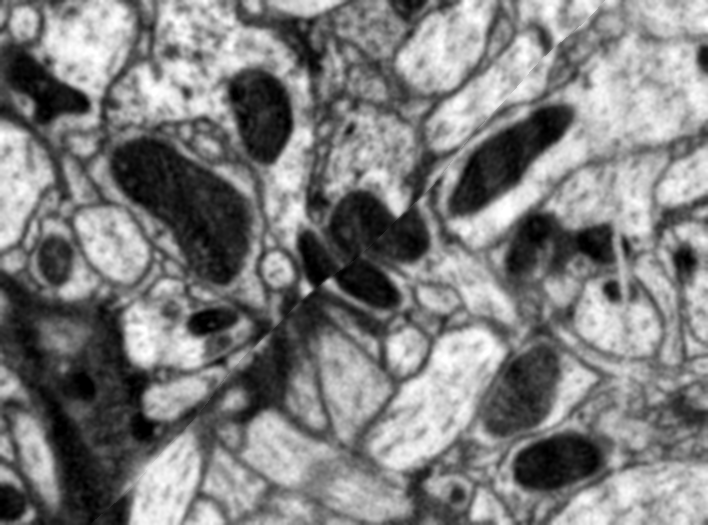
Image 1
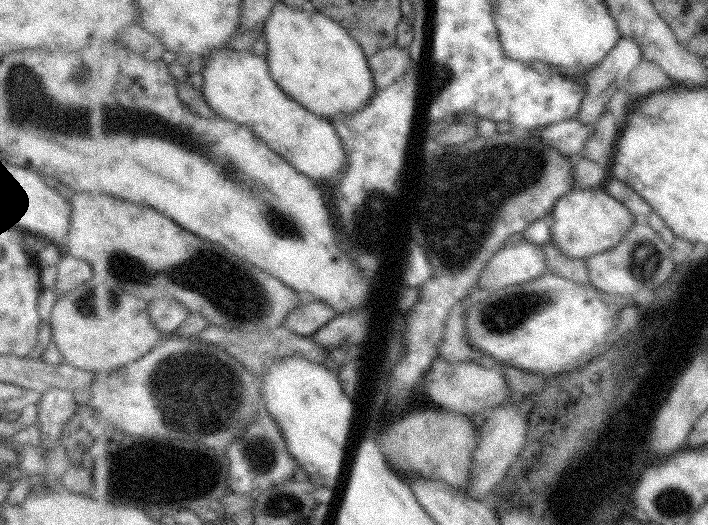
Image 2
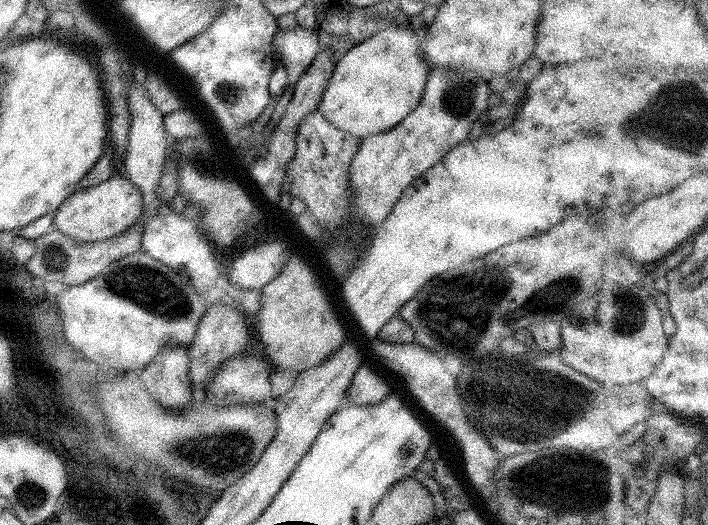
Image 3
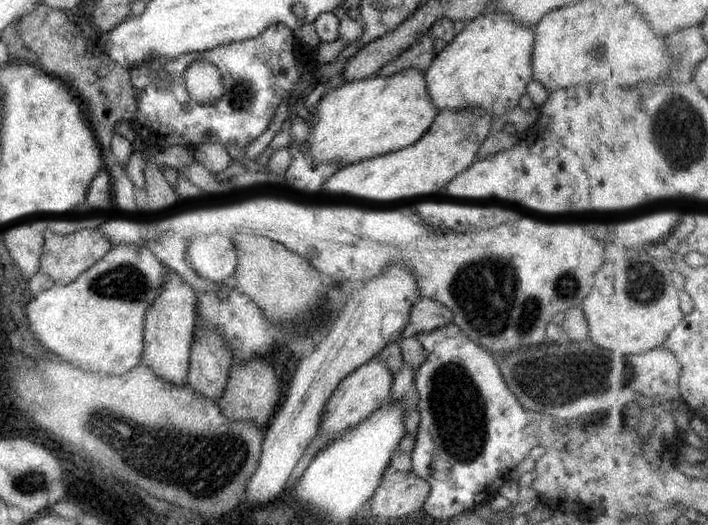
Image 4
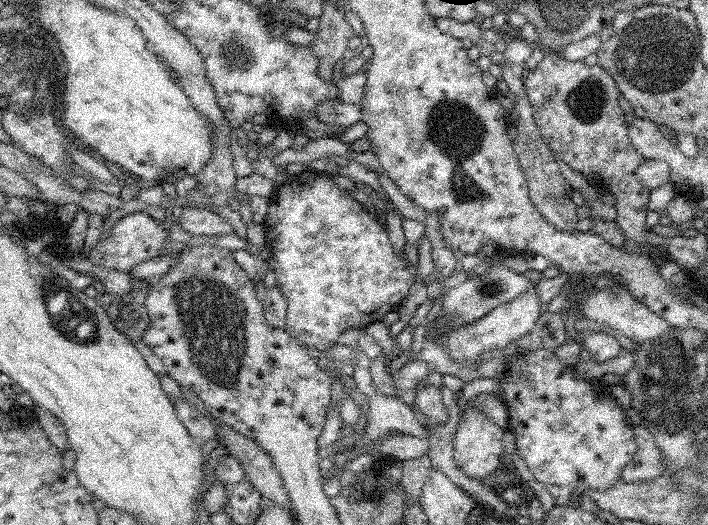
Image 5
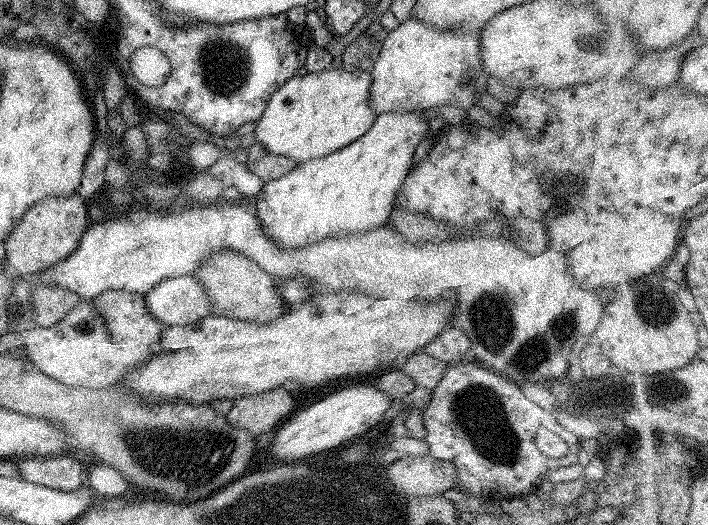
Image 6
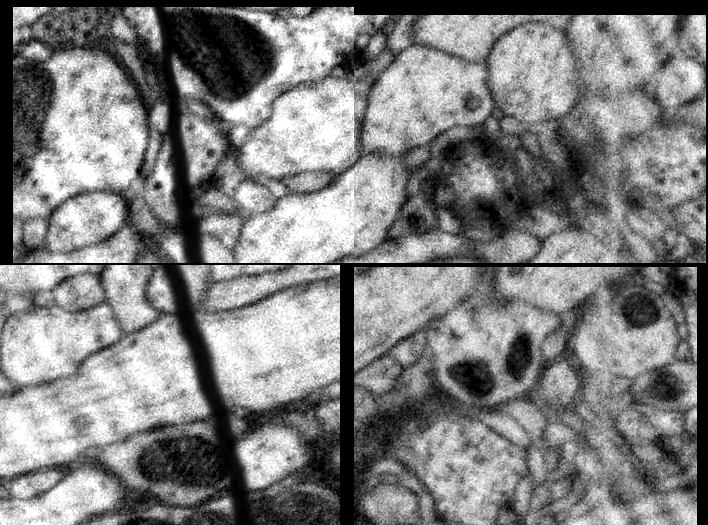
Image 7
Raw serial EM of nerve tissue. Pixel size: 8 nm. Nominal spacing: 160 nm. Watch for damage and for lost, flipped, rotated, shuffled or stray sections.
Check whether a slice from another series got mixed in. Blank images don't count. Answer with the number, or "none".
5

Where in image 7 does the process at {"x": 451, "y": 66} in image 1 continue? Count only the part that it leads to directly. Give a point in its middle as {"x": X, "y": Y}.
{"x": 324, "y": 126}

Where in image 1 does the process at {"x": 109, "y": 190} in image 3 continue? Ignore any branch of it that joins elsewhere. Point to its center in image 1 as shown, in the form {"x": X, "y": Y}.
{"x": 113, "y": 242}

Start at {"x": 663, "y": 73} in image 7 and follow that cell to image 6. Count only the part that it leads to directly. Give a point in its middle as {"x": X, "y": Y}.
{"x": 707, "y": 71}

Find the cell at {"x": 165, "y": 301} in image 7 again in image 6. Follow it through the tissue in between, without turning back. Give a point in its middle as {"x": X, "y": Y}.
{"x": 177, "y": 301}

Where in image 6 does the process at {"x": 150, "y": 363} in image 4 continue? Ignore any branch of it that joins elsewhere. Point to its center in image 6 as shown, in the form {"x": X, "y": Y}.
{"x": 134, "y": 334}

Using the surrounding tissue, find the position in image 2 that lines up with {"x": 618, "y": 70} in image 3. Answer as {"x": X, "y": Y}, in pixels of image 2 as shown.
{"x": 88, "y": 61}

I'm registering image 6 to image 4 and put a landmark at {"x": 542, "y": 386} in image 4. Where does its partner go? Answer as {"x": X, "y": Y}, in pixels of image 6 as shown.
{"x": 564, "y": 402}

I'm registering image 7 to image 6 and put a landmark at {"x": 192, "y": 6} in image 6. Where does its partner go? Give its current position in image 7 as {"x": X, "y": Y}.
{"x": 203, "y": 11}

